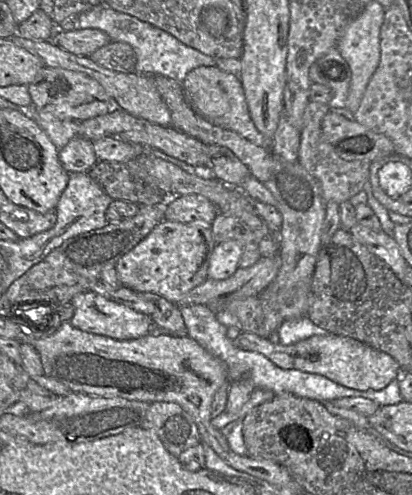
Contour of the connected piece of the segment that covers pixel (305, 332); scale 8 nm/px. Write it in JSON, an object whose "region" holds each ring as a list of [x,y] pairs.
{"region":[[[307,316],[285,320],[268,339],[287,346],[313,336],[328,335],[330,332],[315,325]]]}

